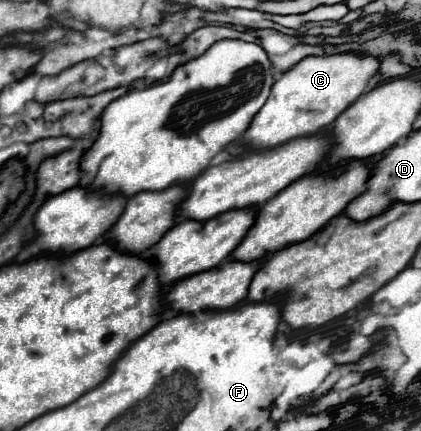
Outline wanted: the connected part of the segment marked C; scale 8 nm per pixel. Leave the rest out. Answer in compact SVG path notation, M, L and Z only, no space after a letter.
M343 52L303 58L273 84L269 100L243 134L243 144L247 144L249 150L275 148L297 136L309 136L329 128L333 120L367 90L371 78L379 74L379 68L381 60L371 54Z

